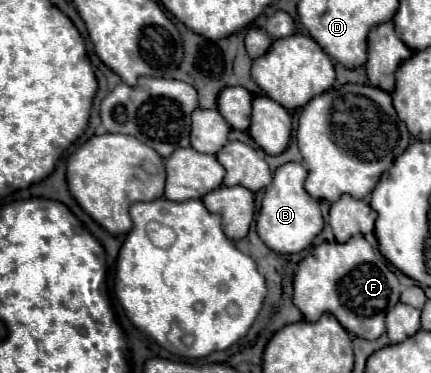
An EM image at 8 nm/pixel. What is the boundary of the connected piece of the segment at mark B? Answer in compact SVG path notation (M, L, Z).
M284 163L274 171L274 181L264 193L260 213L256 219L256 231L258 237L264 241L264 245L276 253L284 255L284 253L300 253L308 249L314 237L324 227L318 201L312 199L304 189L306 175L308 171L302 163Z

